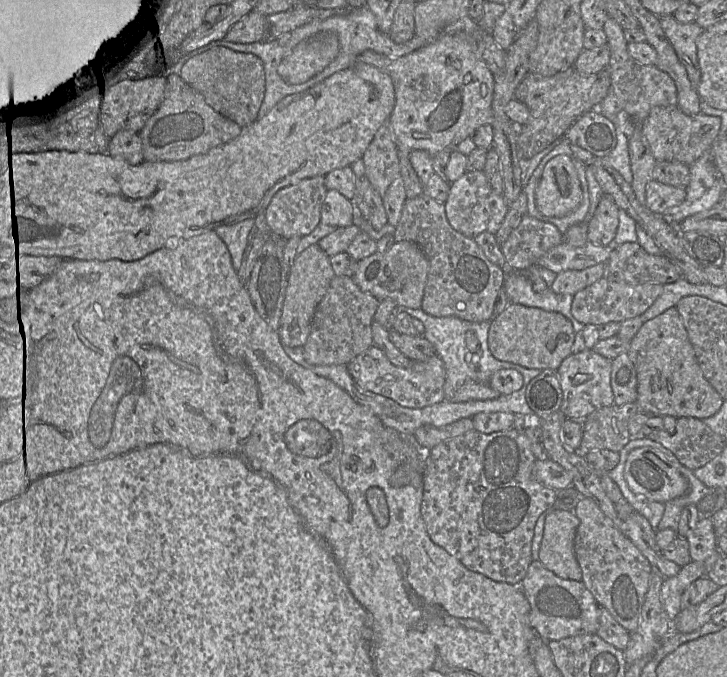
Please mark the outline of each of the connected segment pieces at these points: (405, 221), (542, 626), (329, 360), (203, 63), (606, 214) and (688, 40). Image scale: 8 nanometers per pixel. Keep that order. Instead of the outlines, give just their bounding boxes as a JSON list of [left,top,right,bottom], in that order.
[[394,192,504,322],[520,560,599,640],[304,275,380,365],[178,45,266,127],[588,195,619,246],[658,15,704,89]]

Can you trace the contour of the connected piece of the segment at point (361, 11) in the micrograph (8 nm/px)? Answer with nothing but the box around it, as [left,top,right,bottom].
[285,8,428,88]

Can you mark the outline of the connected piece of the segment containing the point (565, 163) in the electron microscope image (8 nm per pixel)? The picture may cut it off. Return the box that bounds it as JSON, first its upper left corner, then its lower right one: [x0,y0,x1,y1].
[535,154,582,217]

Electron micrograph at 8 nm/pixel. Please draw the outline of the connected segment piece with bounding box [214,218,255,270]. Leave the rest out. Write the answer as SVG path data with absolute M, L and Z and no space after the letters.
M250 218L235 224L218 226L214 231L226 244L235 270L239 270L242 257L248 243L249 234L255 224L255 219Z

